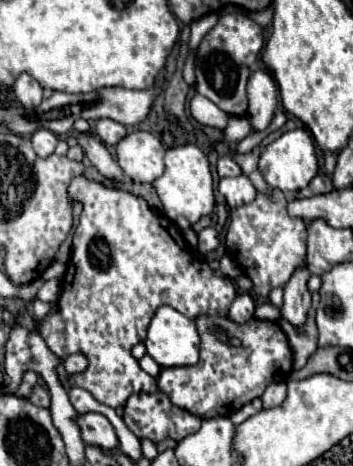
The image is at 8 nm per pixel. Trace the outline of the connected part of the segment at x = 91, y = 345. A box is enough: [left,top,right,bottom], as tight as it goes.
[40,174,236,408]

